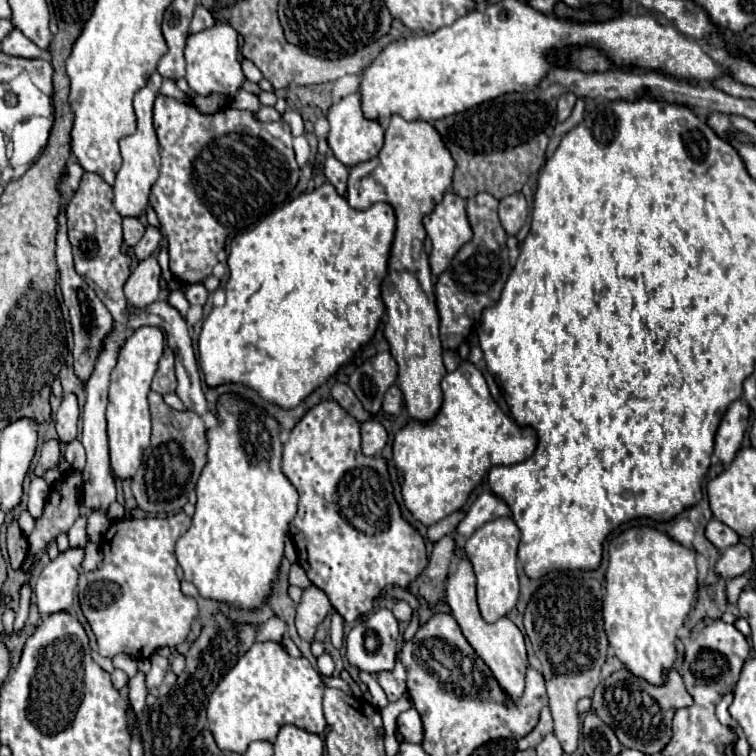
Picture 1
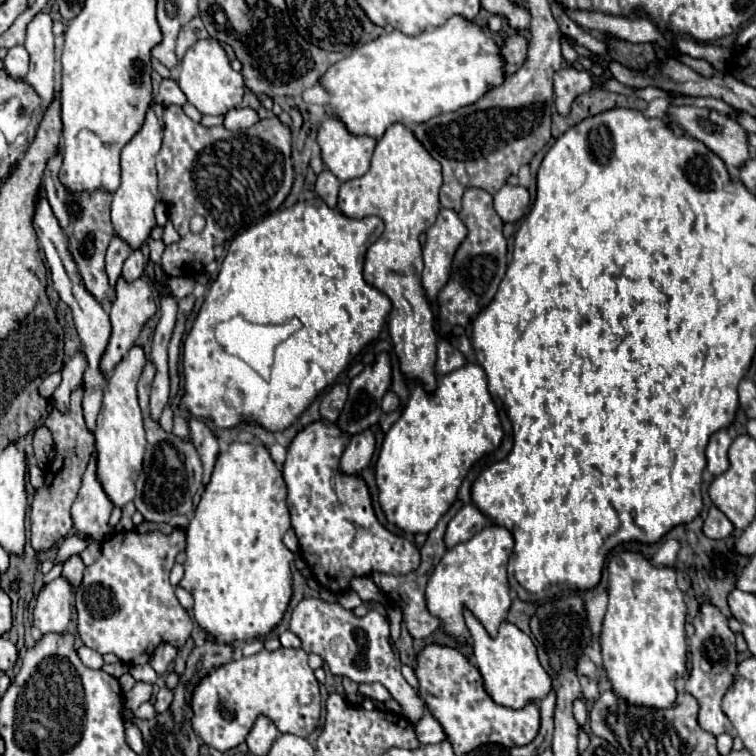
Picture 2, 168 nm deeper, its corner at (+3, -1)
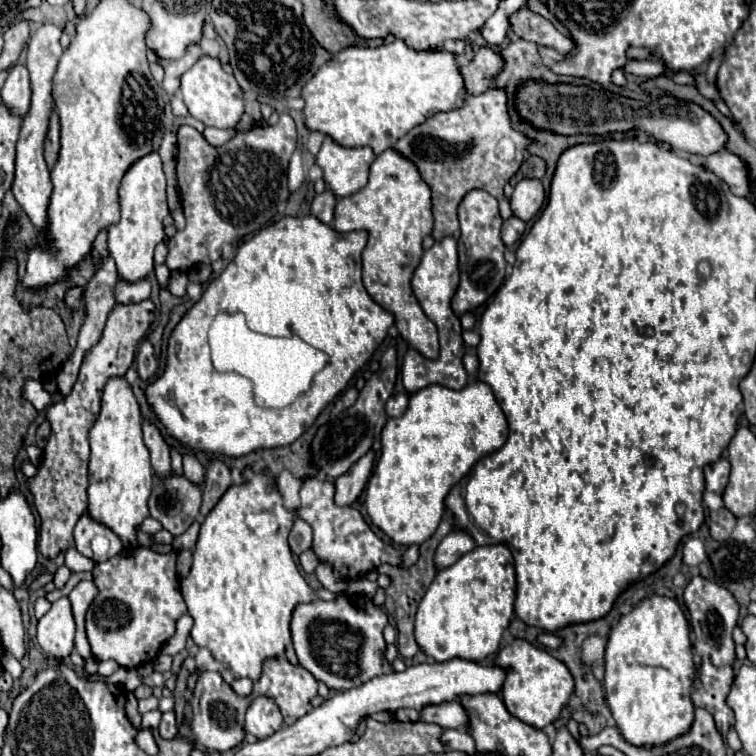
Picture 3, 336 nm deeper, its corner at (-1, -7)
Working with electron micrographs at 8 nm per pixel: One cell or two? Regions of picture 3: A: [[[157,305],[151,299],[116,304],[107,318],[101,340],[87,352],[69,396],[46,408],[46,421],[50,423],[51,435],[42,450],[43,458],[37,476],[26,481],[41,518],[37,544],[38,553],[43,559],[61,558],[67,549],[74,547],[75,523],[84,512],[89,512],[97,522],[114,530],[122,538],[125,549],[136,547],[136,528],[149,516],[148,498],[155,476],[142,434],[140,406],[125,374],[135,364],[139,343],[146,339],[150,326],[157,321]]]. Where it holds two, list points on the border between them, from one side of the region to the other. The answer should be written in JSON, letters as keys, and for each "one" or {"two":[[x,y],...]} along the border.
{"A":{"two":[[124,375],[114,375],[104,385],[100,411],[90,428],[86,511]]}}

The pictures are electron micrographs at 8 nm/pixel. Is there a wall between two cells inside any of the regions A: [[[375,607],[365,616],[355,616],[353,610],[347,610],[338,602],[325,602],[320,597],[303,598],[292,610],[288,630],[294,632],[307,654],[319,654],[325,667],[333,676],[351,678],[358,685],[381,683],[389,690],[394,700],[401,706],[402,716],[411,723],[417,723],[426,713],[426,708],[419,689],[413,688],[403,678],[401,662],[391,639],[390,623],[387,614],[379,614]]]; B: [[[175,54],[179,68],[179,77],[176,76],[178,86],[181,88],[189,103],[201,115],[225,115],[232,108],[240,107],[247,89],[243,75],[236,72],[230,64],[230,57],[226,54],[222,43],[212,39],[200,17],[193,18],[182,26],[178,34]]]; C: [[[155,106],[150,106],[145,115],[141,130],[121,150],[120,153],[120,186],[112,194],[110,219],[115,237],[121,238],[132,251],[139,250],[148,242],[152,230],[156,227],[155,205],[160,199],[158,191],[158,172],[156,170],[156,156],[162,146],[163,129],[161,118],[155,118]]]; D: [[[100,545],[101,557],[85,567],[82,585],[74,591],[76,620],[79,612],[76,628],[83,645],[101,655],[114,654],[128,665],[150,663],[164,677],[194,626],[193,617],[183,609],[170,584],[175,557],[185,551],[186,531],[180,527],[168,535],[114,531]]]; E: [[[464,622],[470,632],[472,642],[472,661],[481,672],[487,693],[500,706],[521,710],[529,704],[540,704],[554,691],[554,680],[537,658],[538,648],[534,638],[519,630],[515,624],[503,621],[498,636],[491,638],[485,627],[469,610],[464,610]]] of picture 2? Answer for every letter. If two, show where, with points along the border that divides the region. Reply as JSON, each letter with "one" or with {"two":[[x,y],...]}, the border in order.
{"A":"one","B":{"two":[[210,38],[197,40],[184,53],[179,65]]},"C":"one","D":{"two":[[177,649],[169,642],[161,643],[152,652],[149,658],[150,662]]},"E":"one"}

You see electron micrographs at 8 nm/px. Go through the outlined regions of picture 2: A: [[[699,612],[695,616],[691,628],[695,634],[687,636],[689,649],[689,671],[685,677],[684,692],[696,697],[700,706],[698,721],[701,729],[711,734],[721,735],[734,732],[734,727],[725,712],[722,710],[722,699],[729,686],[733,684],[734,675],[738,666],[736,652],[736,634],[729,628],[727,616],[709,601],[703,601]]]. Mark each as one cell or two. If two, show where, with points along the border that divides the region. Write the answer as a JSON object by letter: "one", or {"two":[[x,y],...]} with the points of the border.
{"A":"one"}

